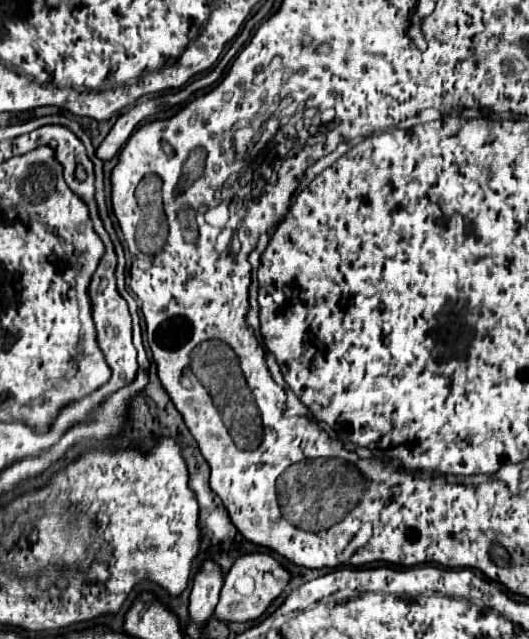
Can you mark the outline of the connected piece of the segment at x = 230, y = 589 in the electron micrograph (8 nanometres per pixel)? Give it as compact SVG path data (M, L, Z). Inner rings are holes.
M262 551L244 553L244 555L240 555L234 561L232 569L224 577L224 585L222 585L222 591L220 591L220 601L218 601L212 617L222 621L222 623L234 623L234 621L248 623L248 621L256 621L284 593L284 589L290 585L290 581L292 581L290 571L278 559L274 559L272 555L262 553ZM248 575L252 577L250 579L250 587L244 587L242 581Z

